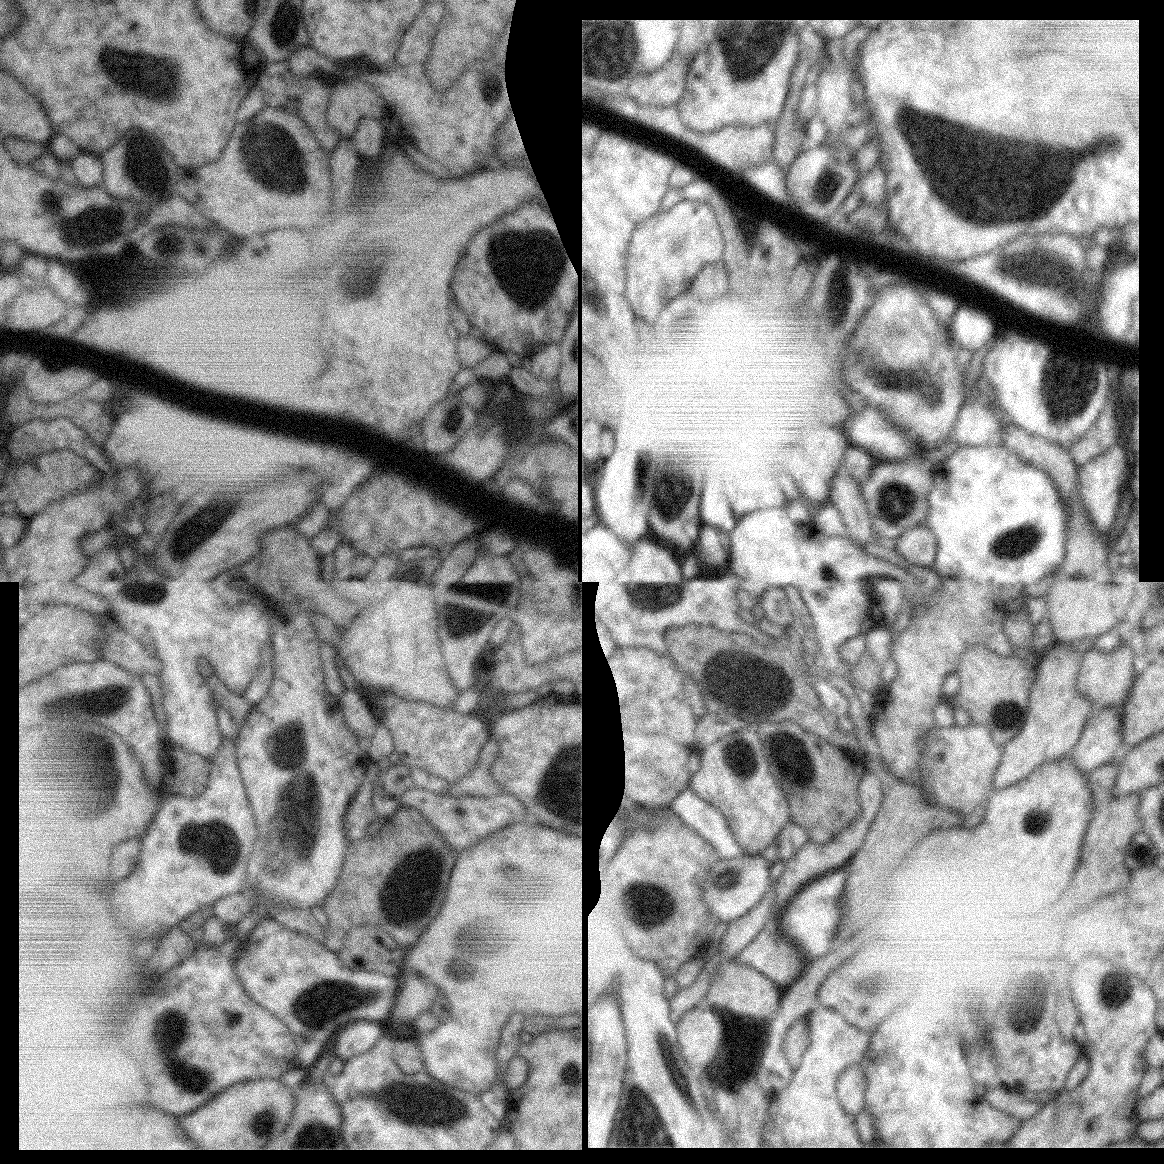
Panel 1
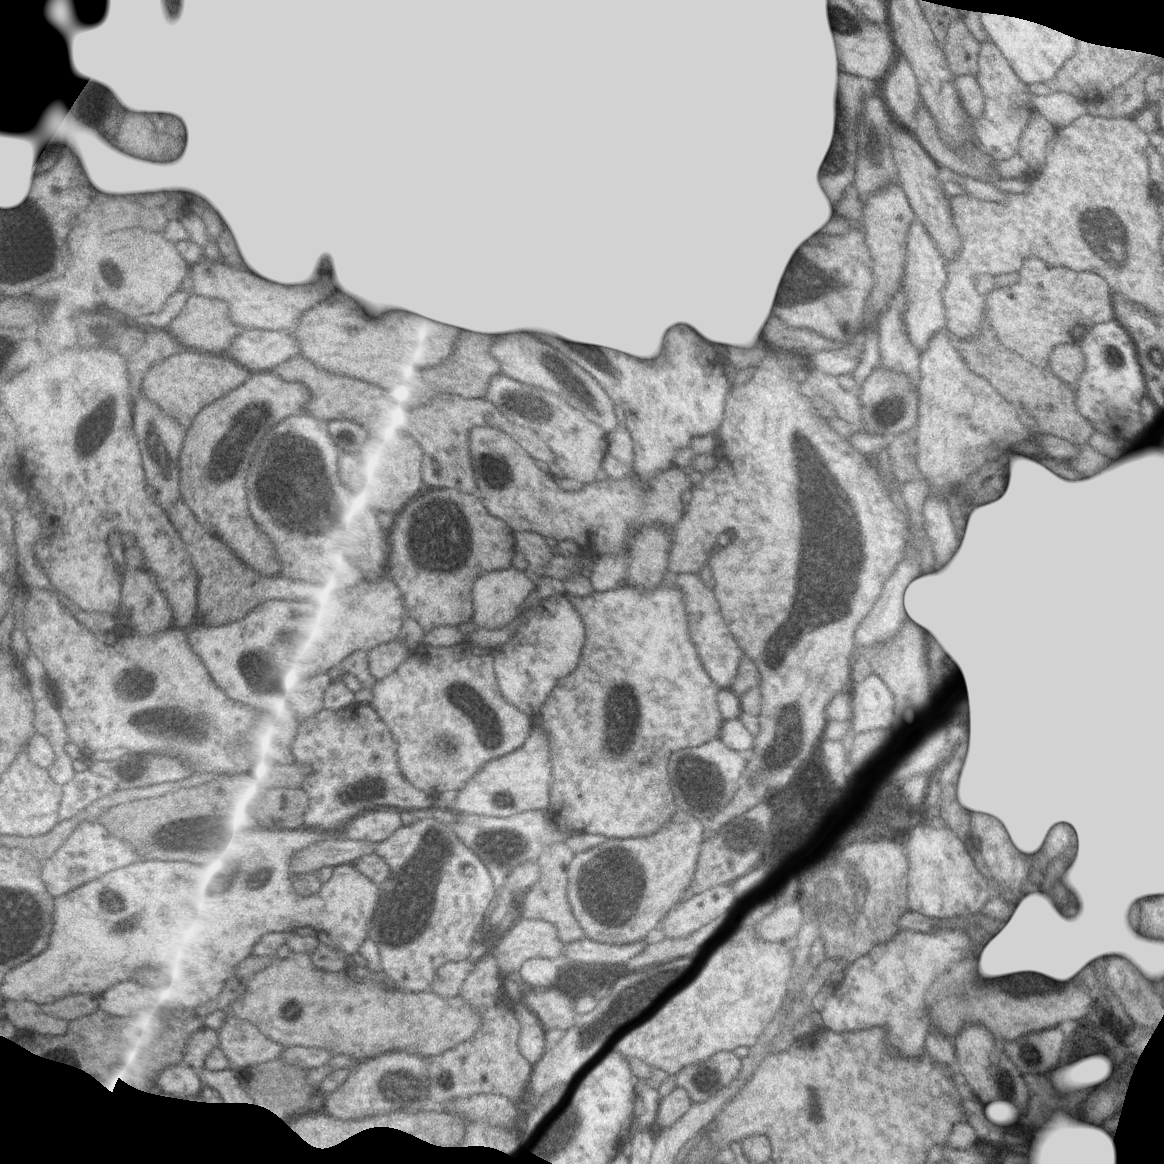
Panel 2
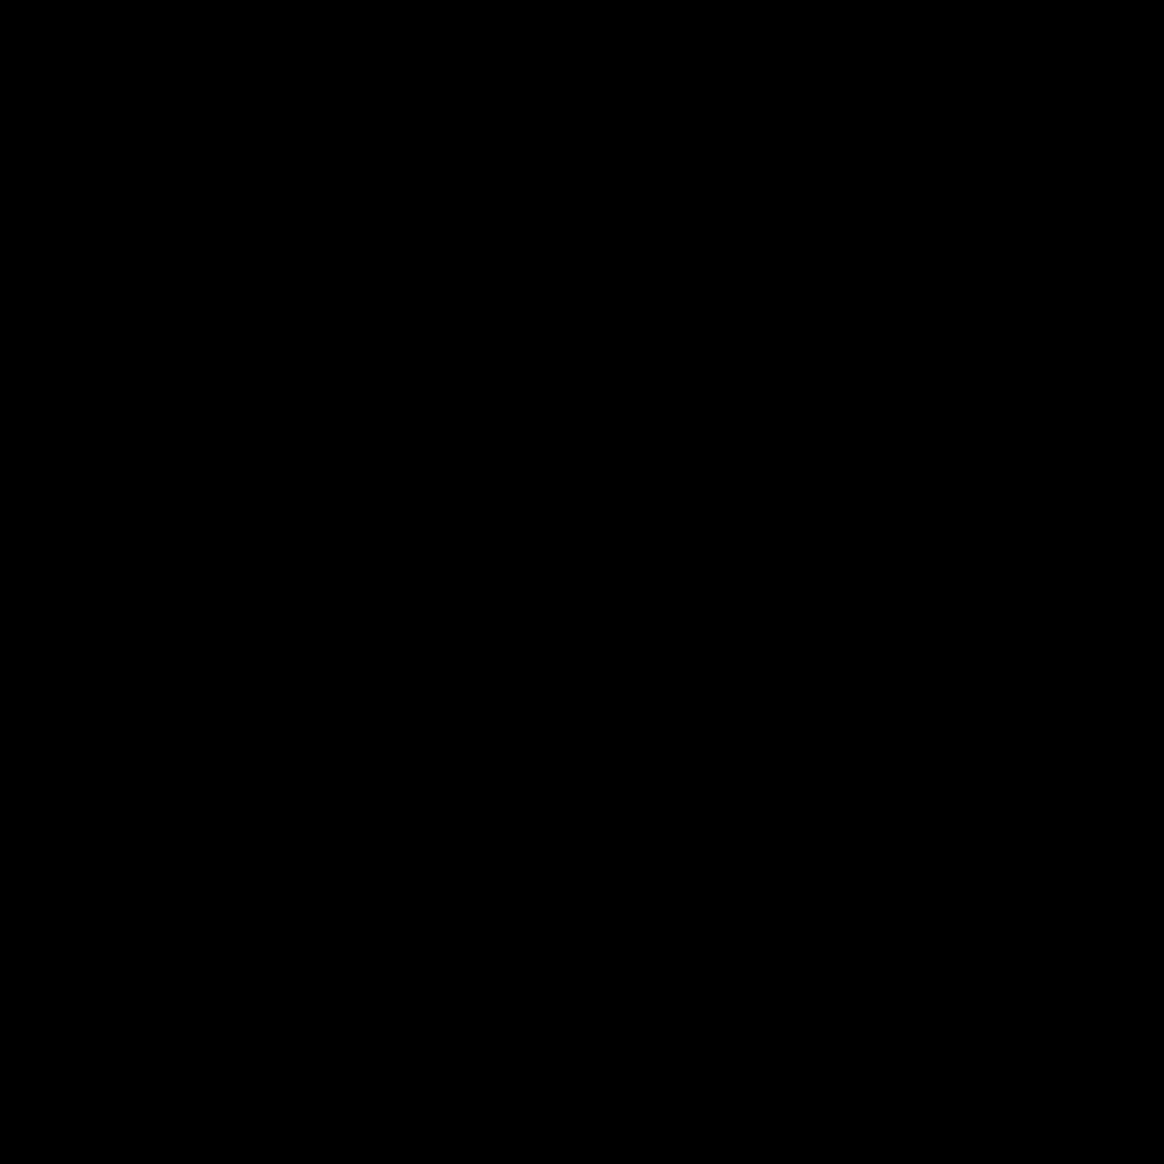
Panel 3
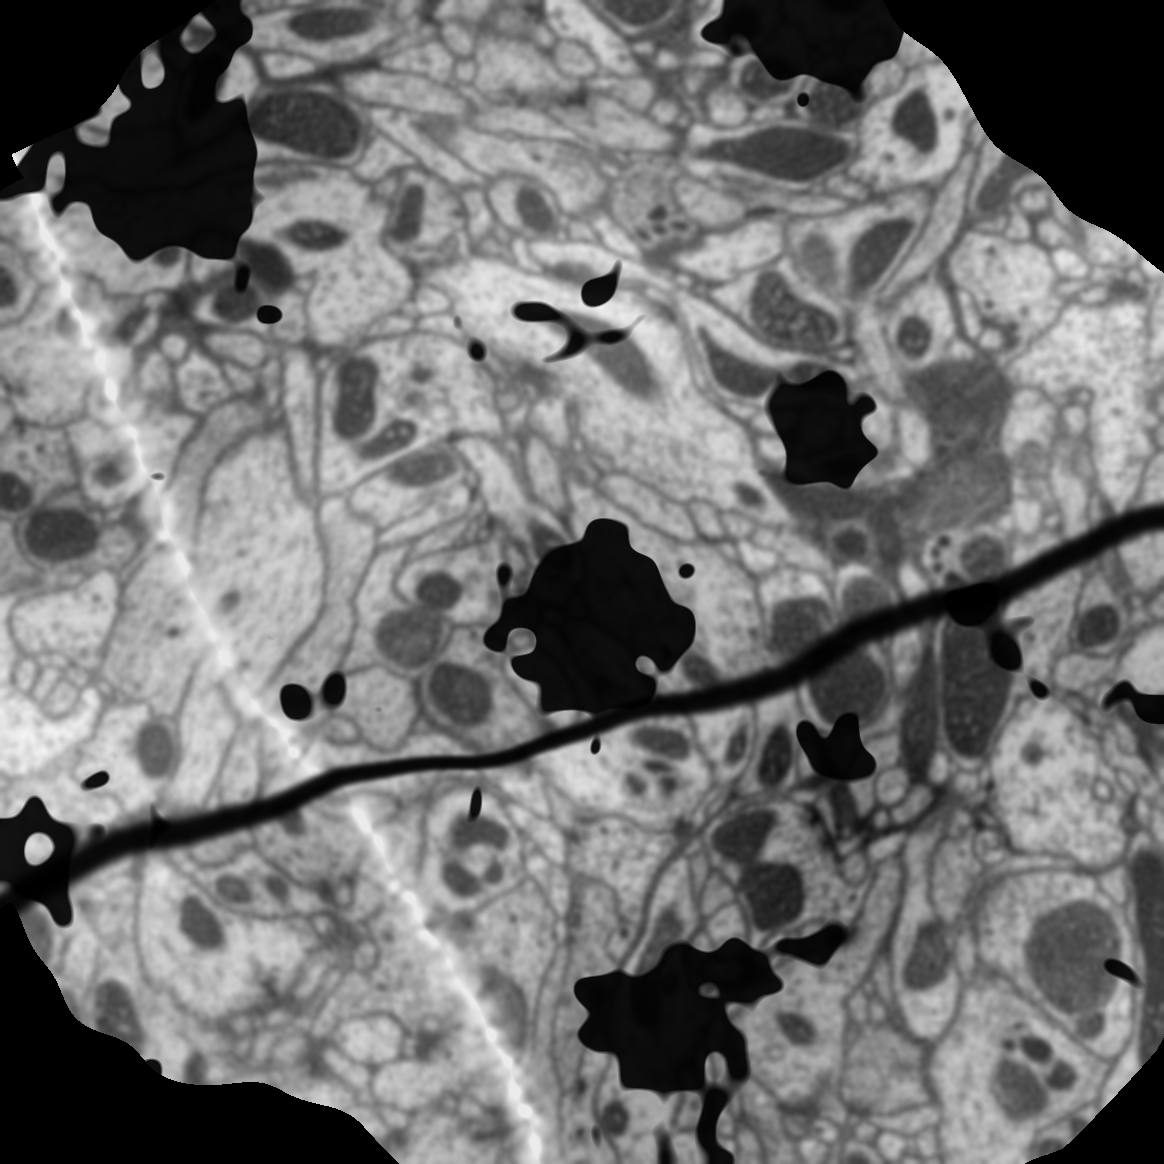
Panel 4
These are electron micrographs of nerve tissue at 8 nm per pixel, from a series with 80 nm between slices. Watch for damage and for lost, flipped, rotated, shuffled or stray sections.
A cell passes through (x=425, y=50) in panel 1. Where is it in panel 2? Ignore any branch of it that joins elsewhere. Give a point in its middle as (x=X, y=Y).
(x=446, y=981)

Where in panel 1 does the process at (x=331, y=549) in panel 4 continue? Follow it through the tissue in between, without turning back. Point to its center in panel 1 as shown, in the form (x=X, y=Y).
(x=1100, y=870)

